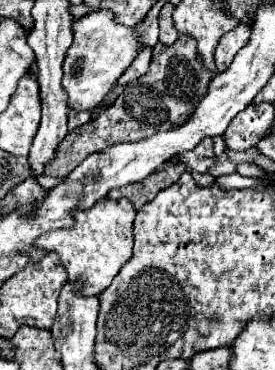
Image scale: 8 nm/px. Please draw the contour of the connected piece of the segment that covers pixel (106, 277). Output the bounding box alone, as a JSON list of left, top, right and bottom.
[36,198,136,296]

